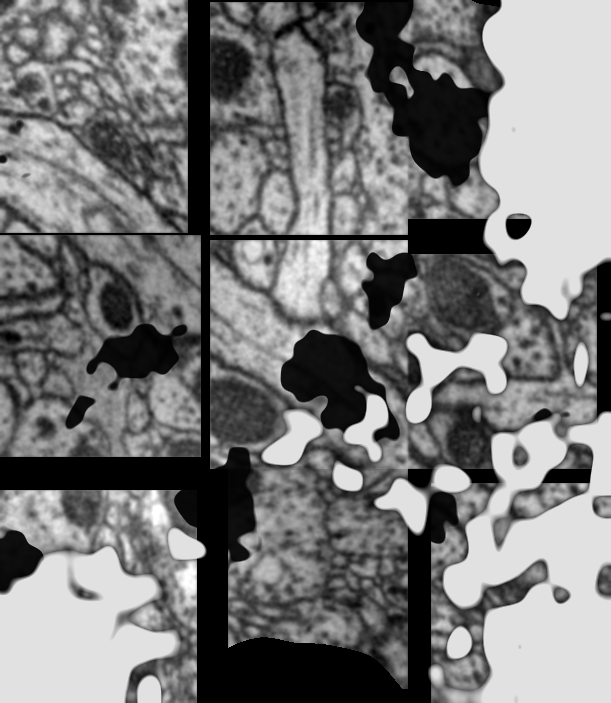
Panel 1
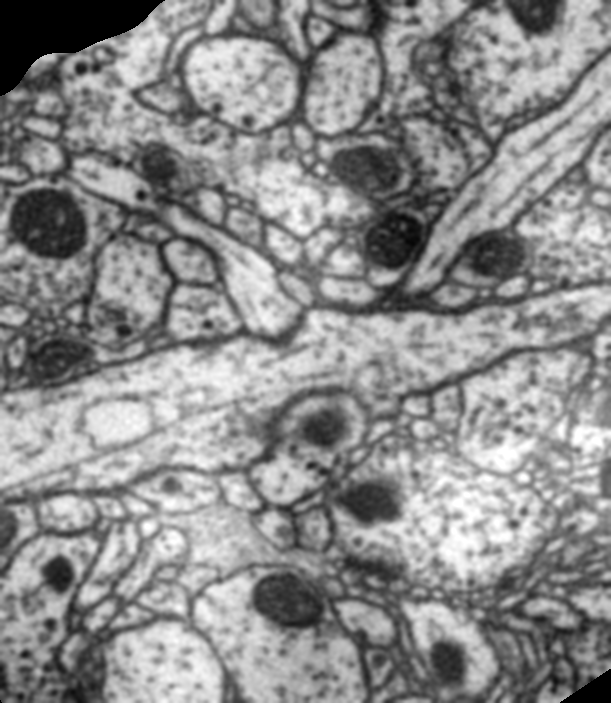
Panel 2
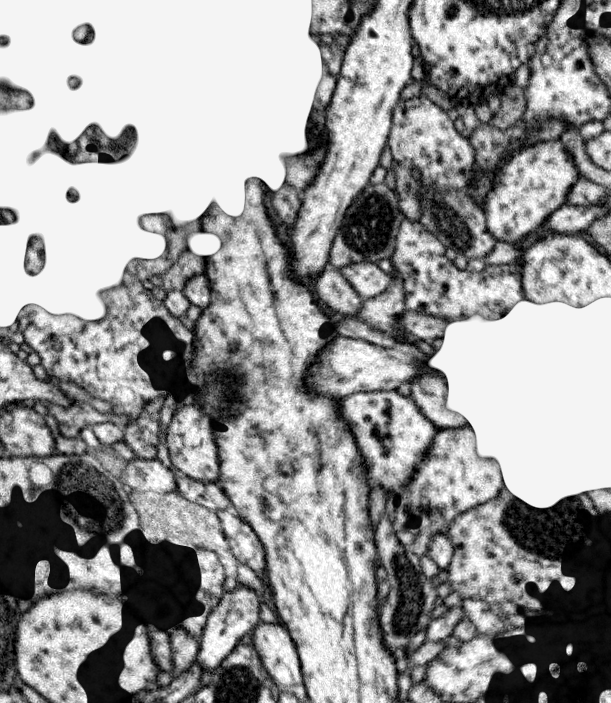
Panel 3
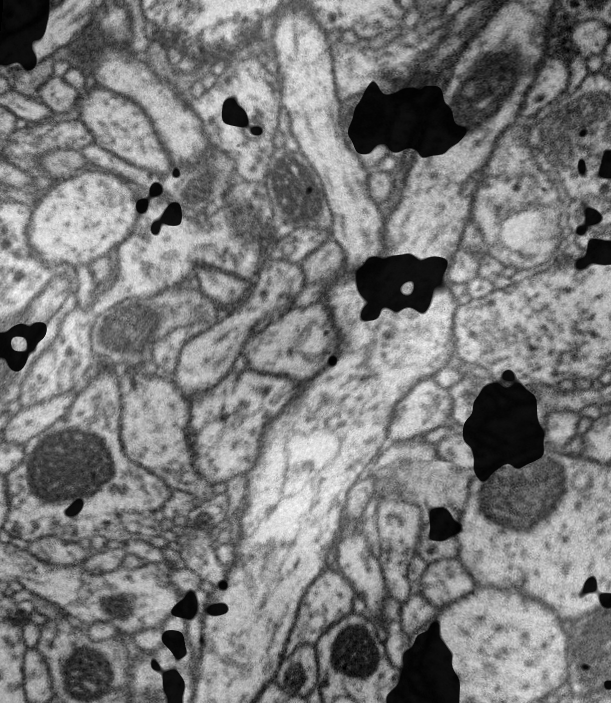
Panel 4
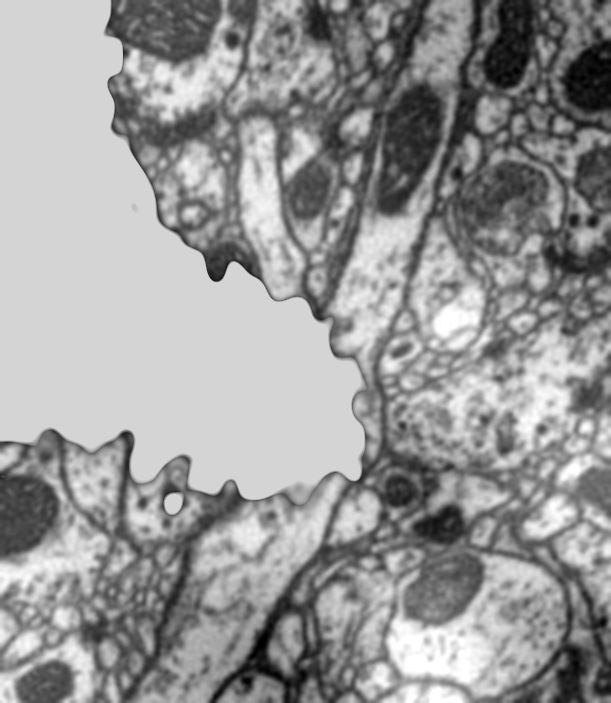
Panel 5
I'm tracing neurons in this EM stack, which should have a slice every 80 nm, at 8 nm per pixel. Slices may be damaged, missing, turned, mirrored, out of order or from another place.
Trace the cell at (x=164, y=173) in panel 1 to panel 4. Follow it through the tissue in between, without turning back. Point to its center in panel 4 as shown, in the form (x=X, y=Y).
(x=153, y=420)

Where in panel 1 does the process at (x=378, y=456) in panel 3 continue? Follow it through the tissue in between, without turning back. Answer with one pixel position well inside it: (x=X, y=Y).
(x=254, y=254)

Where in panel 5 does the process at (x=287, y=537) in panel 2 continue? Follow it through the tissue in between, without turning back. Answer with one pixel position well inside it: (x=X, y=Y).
(x=397, y=562)

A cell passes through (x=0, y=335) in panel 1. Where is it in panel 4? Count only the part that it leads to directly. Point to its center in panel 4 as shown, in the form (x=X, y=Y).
(x=398, y=524)

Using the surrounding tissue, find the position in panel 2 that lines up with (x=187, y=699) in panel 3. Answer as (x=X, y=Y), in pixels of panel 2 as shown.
(x=69, y=626)

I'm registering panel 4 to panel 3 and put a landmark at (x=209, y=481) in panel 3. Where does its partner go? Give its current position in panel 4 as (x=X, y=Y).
(x=392, y=437)

